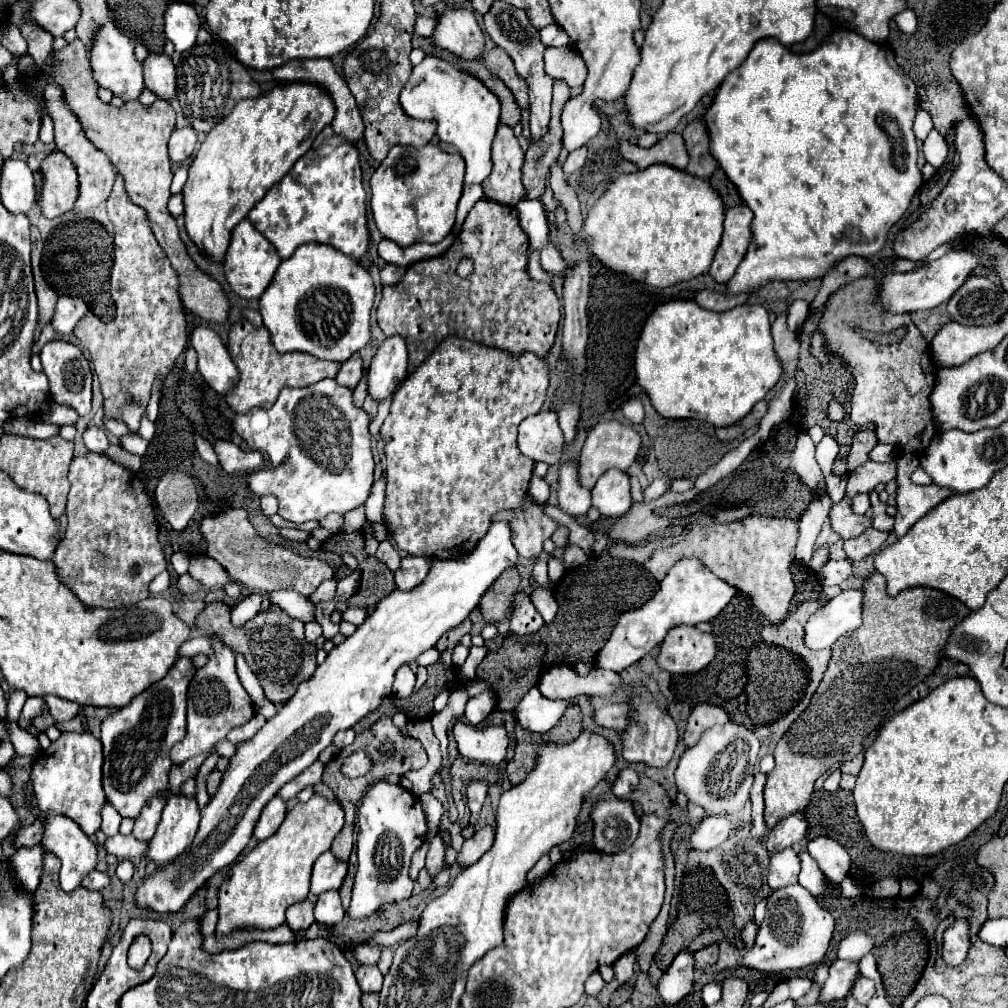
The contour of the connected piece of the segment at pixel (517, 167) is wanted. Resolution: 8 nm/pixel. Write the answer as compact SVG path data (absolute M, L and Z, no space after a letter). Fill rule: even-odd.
M500 124L492 144L492 174L484 180L482 188L488 200L500 204L516 204L522 194L522 160L524 152L510 126Z

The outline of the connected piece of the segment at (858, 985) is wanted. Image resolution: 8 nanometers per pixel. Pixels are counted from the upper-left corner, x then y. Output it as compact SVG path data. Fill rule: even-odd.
M858 976L854 986L852 986L852 996L860 1002L860 1004L868 1004L868 1000L872 998L874 994L874 982L870 978L864 978L864 976Z

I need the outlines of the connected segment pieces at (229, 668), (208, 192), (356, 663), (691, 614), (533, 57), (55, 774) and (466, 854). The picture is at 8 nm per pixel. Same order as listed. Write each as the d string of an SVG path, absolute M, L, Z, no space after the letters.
M212 638L212 644L216 654L204 668L196 670L196 676L192 678L188 688L188 730L184 740L172 746L170 758L174 764L184 764L198 754L210 752L222 738L226 738L232 728L246 724L256 712L252 698L248 696L236 674L234 652L228 650L218 638Z
M312 82L280 84L266 94L260 94L260 98L240 100L232 108L232 112L206 134L194 162L190 164L188 182L184 184L182 192L184 192L184 208L186 208L184 210L186 230L188 236L194 240L194 244L206 254L210 254L212 260L222 262L230 242L232 228L248 216L250 208L264 198L264 194L270 190L272 184L276 184L284 174L288 174L294 162L310 148L312 138L332 122L334 112L336 106L330 94L322 86Z
M494 522L470 554L452 560L436 558L422 586L410 592L394 590L390 596L382 598L374 614L328 654L326 662L316 668L310 680L298 686L288 704L284 704L254 738L236 748L236 756L230 760L218 794L202 810L194 844L176 858L174 866L166 866L164 870L156 868L152 876L144 878L136 892L136 906L158 914L178 912L216 870L232 864L250 842L254 824L268 800L308 766L302 760L310 754L314 762L318 754L332 744L338 730L352 728L368 712L376 710L380 700L392 690L394 672L402 664L416 660L424 650L436 646L446 630L464 622L494 580L504 570L516 566L516 562L518 552L512 544L510 524Z
M684 558L676 562L666 578L659 583L659 589L652 600L644 604L644 608L622 614L618 618L618 624L610 636L610 640L604 644L604 648L596 656L596 668L606 668L614 672L622 672L624 668L632 666L640 658L648 654L656 644L660 644L666 636L666 632L678 624L696 626L700 622L710 622L716 618L732 600L736 594L736 588L714 576L702 562L696 558Z
M494 2L490 6L490 10L484 14L484 30L494 40L494 44L498 48L508 52L508 56L514 62L516 72L528 82L528 88L530 88L530 130L532 130L532 138L540 138L544 134L544 130L548 128L548 120L550 120L550 102L552 102L554 78L548 76L544 70L546 46L540 42L538 30L532 28L524 10L508 4L508 2Z
M64 732L56 742L50 744L48 750L38 754L32 766L32 788L34 796L38 796L40 816L28 828L20 828L16 832L16 846L34 846L42 842L44 836L44 820L48 812L64 814L72 818L88 836L96 834L102 824L102 806L108 802L102 788L102 742L94 738L90 732L76 734Z
M490 826L478 830L472 838L468 838L464 844L462 844L462 850L458 852L458 866L460 868L468 868L472 864L476 864L484 852L488 852L488 848L492 846L494 842L494 830Z

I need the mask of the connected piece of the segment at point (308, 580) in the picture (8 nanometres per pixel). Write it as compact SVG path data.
M232 508L214 516L204 516L200 524L200 532L208 542L208 556L214 558L230 574L232 580L242 582L246 588L254 592L264 592L266 586L268 592L296 590L304 596L310 596L320 586L320 582L334 578L334 570L328 564L316 560L316 562L308 562L306 566L308 558L302 558L288 548L270 544L262 536L258 536L254 532L252 522L248 520L248 510L244 508Z

